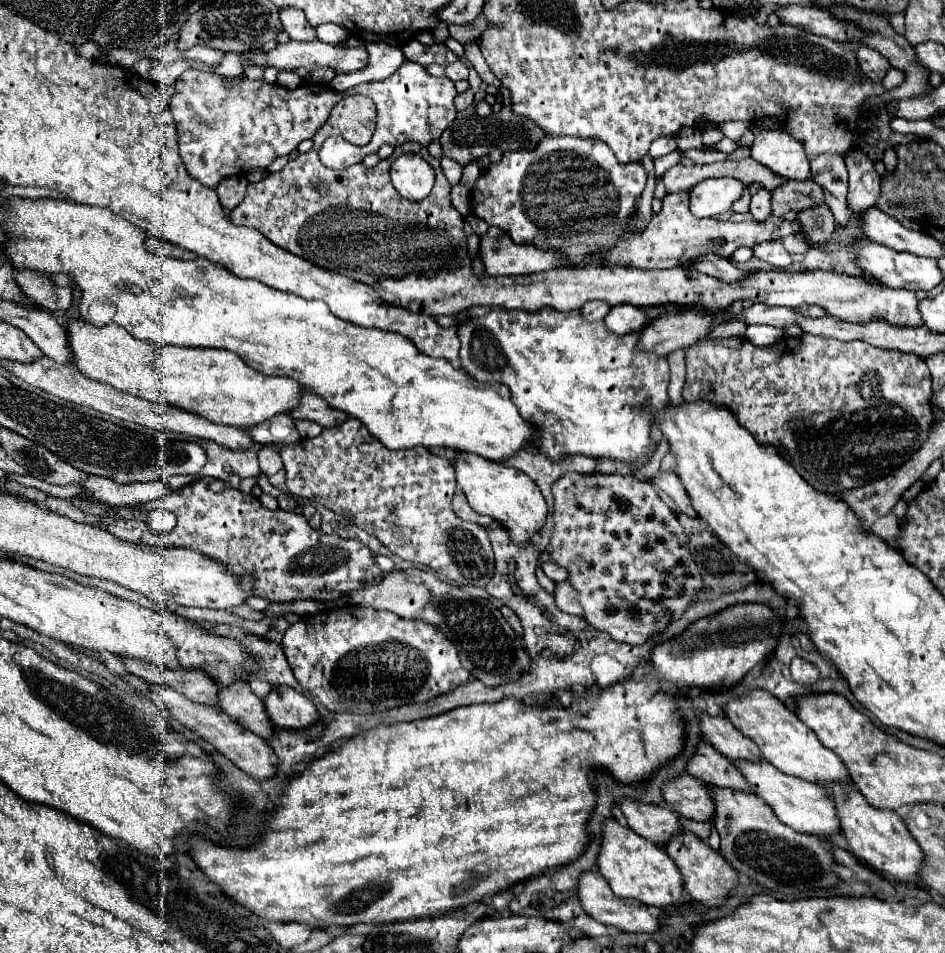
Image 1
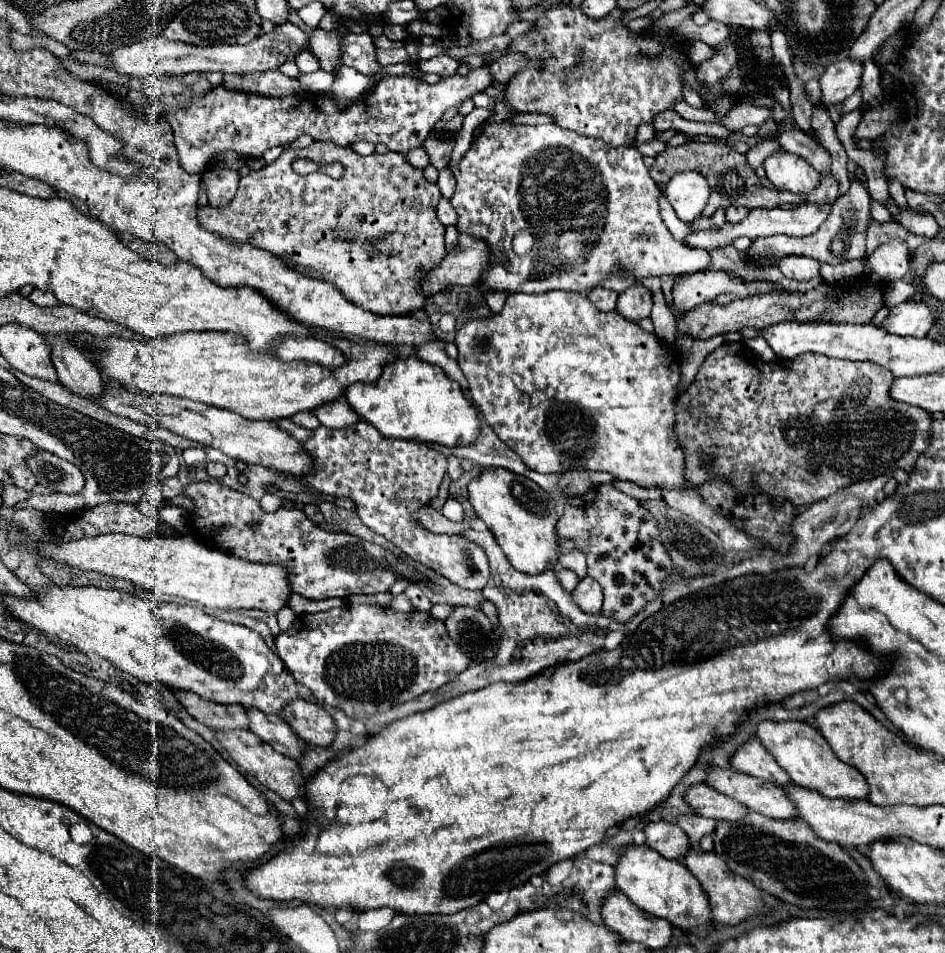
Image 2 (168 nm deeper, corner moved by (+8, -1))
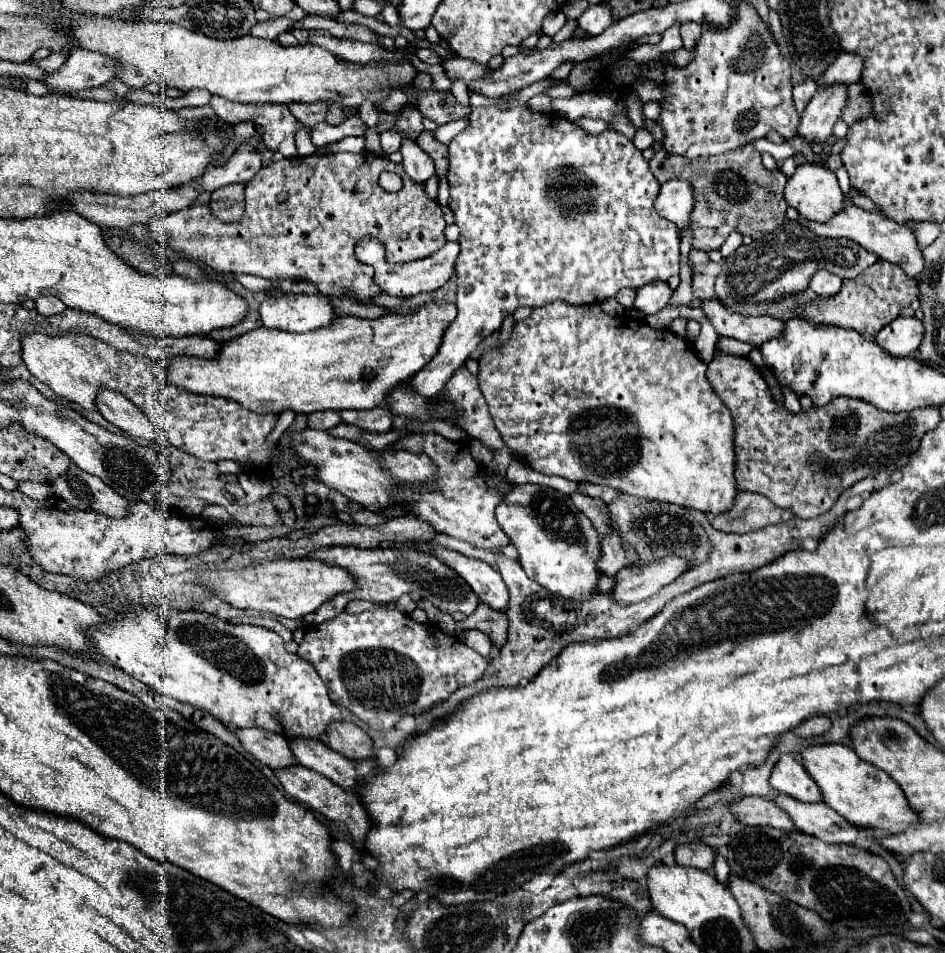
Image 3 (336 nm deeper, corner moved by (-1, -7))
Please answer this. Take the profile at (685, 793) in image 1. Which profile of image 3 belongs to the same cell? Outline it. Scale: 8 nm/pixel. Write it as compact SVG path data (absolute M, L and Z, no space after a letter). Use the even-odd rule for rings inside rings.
M745 797L733 805L733 813L745 825L771 825L787 833L797 831L791 817L783 809L779 809L779 805L771 799Z

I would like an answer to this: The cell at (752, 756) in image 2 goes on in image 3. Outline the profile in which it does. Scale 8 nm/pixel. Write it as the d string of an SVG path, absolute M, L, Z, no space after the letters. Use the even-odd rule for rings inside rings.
M781 755L779 763L773 769L773 775L769 779L771 787L801 801L801 803L819 803L823 801L823 795L819 791L819 785L807 775L807 769L799 759L793 755Z

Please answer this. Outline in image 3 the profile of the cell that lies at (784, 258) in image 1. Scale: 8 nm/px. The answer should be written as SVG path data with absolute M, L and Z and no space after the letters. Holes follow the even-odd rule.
M827 269L823 271L817 271L815 277L811 279L811 289L819 295L819 297L831 297L831 295L837 295L839 289L843 285L843 279L839 279L837 275L829 273Z

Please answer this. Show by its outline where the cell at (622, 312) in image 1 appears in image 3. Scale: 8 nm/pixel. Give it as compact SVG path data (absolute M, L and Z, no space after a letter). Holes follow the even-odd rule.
M655 281L655 283L647 283L643 287L637 289L637 297L635 297L635 307L643 313L643 315L653 315L657 311L661 311L669 297L673 295L673 289L667 285L667 281Z

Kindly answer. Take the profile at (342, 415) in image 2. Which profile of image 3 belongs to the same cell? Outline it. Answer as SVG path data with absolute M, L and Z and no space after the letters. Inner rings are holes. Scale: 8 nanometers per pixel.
M375 407L369 411L341 411L341 417L345 423L373 433L387 433L393 425L393 413L383 407Z

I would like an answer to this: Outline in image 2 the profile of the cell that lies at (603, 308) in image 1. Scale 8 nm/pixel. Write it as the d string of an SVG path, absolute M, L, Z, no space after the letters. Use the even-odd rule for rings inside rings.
M594 287L592 291L590 291L590 301L600 309L600 311L614 311L614 307L616 307L616 299L618 299L618 293L616 291L608 291L608 289L604 289L604 287Z

